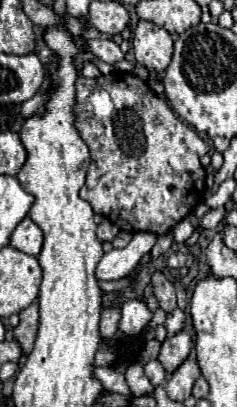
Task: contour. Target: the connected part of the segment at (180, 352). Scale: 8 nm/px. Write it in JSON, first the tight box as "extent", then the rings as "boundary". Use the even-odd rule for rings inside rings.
{"extent":[158,330,192,374],"boundary":[[[182,330],[178,334],[174,334],[172,338],[166,338],[162,342],[162,350],[160,350],[160,356],[158,356],[158,362],[162,362],[164,370],[168,374],[172,374],[190,354],[192,350],[192,340],[190,336]]]}

